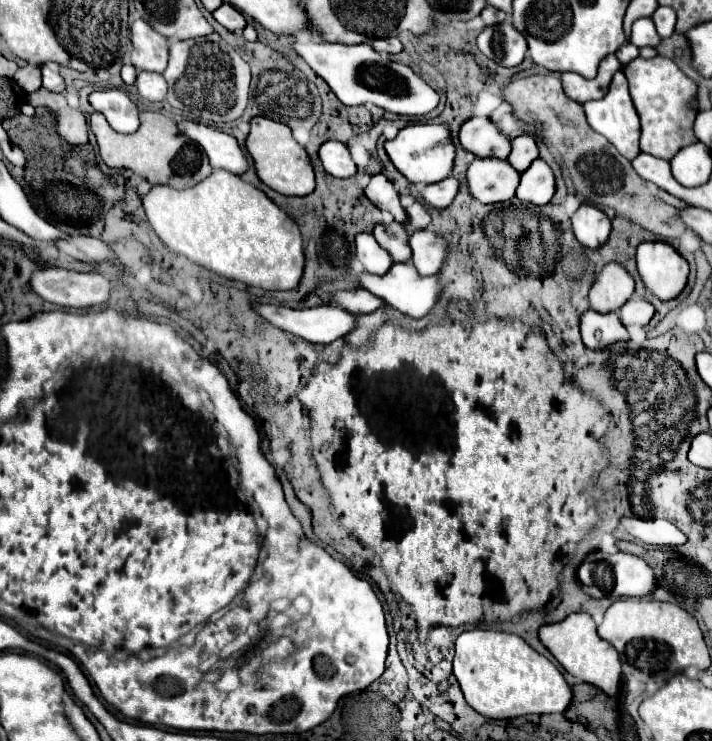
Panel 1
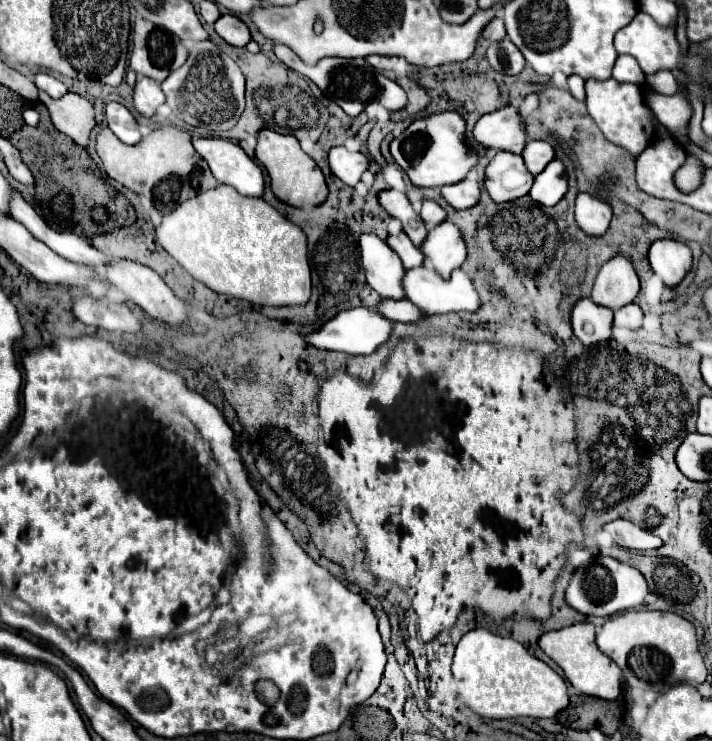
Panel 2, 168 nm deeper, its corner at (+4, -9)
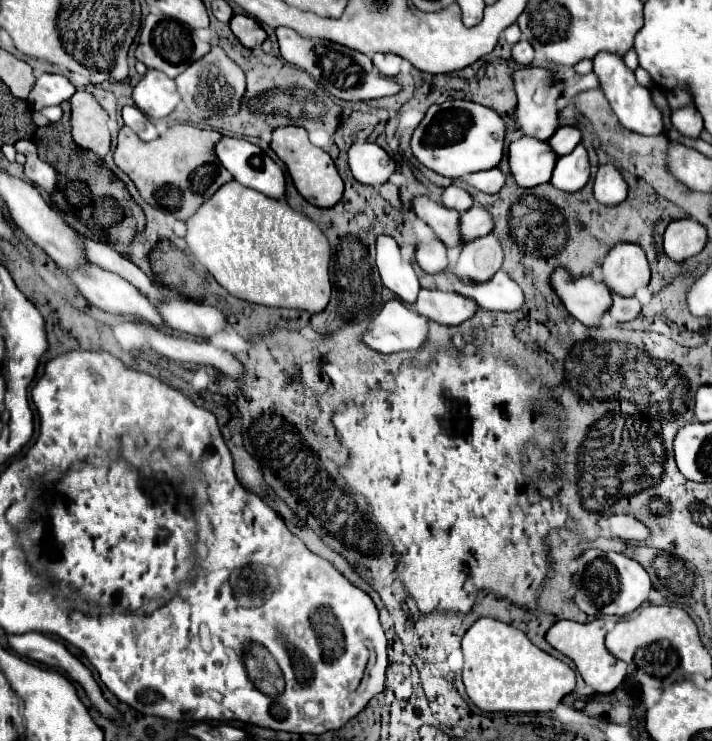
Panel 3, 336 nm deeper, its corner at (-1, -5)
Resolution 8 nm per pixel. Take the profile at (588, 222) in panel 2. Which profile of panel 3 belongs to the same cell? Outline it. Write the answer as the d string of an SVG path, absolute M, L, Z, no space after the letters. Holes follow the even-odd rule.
M606 163L598 169L596 183L594 183L594 197L602 205L616 205L622 203L622 199L628 193L628 183L624 181L622 173L616 165Z

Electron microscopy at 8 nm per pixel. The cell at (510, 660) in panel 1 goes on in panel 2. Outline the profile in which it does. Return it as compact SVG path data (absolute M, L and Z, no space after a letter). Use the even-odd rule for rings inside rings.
M473 629L461 637L453 657L453 679L461 701L485 719L553 719L569 705L567 685L561 675L529 655L515 639L499 637L485 629Z

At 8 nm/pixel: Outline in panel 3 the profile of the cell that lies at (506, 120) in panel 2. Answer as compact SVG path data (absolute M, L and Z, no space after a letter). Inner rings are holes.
M522 67L512 73L512 79L518 95L518 107L516 107L518 127L524 131L524 135L532 135L542 141L550 139L558 129L560 109L556 101L562 97L562 87L560 83L556 83L556 73L542 67Z

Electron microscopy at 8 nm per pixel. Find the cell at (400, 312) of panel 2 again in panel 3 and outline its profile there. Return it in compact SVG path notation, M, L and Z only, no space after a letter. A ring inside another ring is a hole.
M422 289L414 309L430 321L442 325L460 325L470 319L480 307L474 299L436 289Z

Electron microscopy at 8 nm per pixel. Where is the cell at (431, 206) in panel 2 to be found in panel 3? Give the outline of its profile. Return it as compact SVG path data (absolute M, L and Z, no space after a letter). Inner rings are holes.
M450 185L450 187L444 189L442 205L452 207L452 209L464 213L464 211L468 211L472 207L472 203L474 203L474 197L466 189L462 189L458 185Z

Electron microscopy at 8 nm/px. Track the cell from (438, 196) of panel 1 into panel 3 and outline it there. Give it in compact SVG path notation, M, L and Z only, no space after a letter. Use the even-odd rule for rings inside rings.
M498 167L494 169L488 169L488 171L480 171L480 173L474 173L470 177L466 177L466 183L470 183L472 187L484 191L484 193L496 193L504 187L504 181L506 181L506 173L500 171Z

